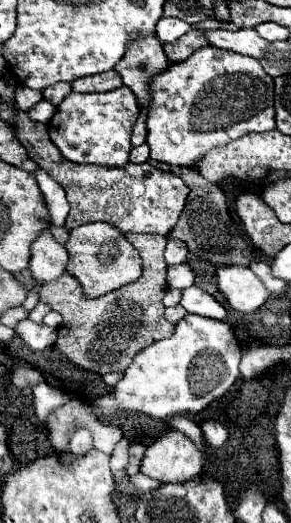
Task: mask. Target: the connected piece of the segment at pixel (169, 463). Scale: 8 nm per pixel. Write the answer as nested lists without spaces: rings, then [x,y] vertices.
[[[167,431],[147,445],[139,471],[161,483],[183,483],[203,471],[203,453],[181,431]]]

